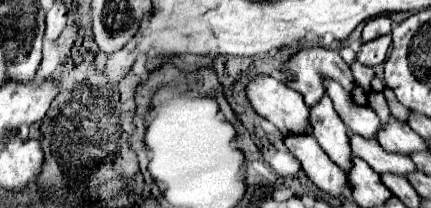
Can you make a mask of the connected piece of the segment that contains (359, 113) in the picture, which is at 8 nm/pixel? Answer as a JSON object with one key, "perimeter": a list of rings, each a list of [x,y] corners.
{"perimeter":[[[328,80],[326,84],[328,88],[328,96],[334,102],[336,112],[340,114],[340,118],[344,120],[344,124],[364,136],[364,138],[378,138],[380,132],[380,118],[376,116],[376,112],[372,112],[372,108],[362,108],[358,106],[352,96],[346,94],[344,88],[340,88],[340,84],[336,84],[334,80]]]}

